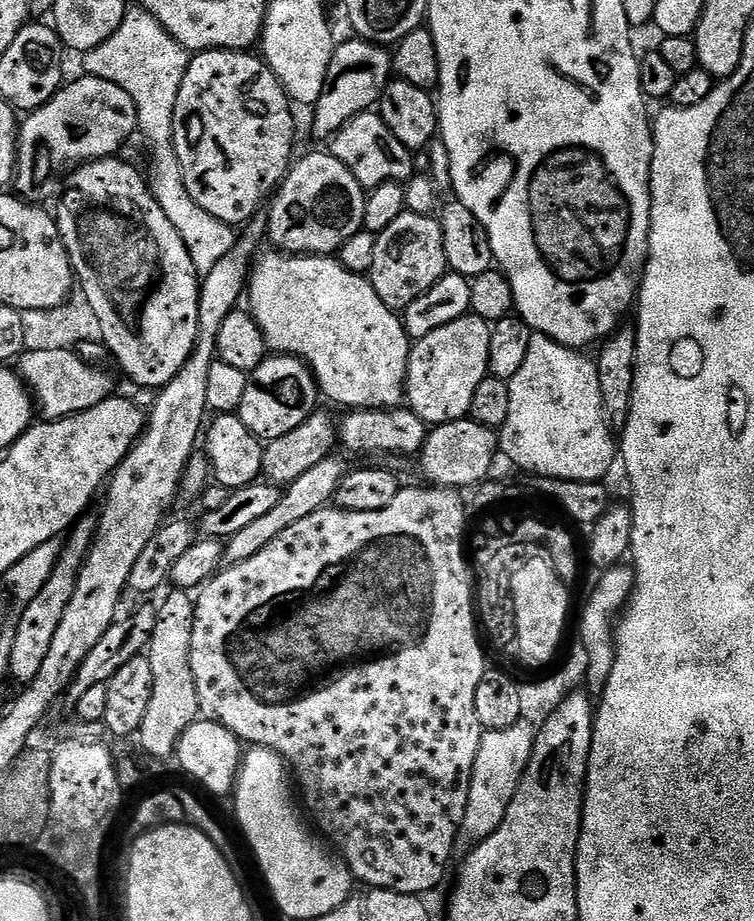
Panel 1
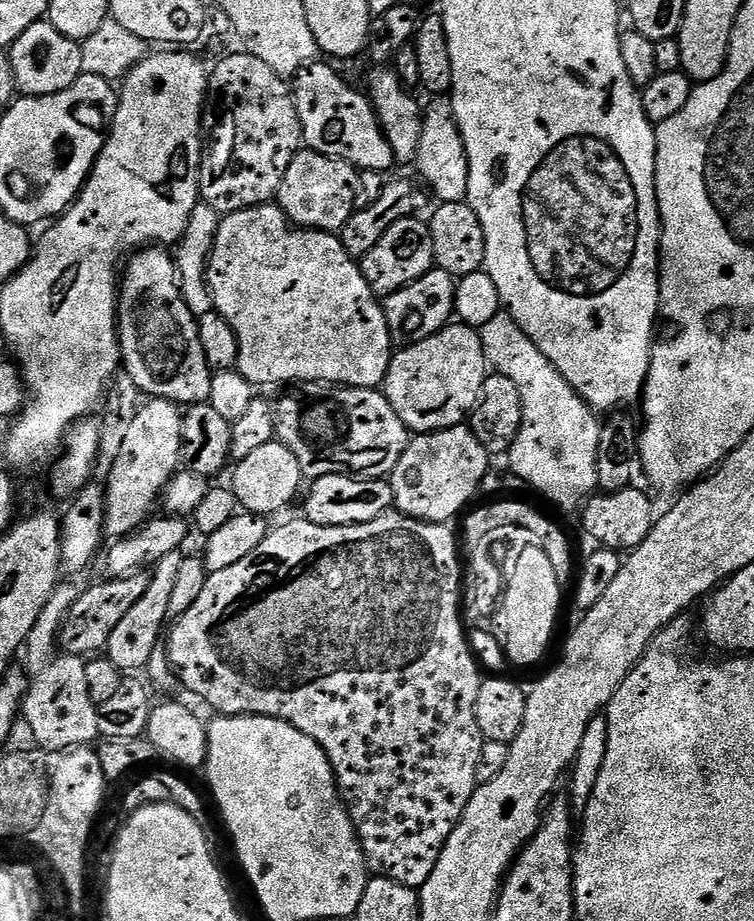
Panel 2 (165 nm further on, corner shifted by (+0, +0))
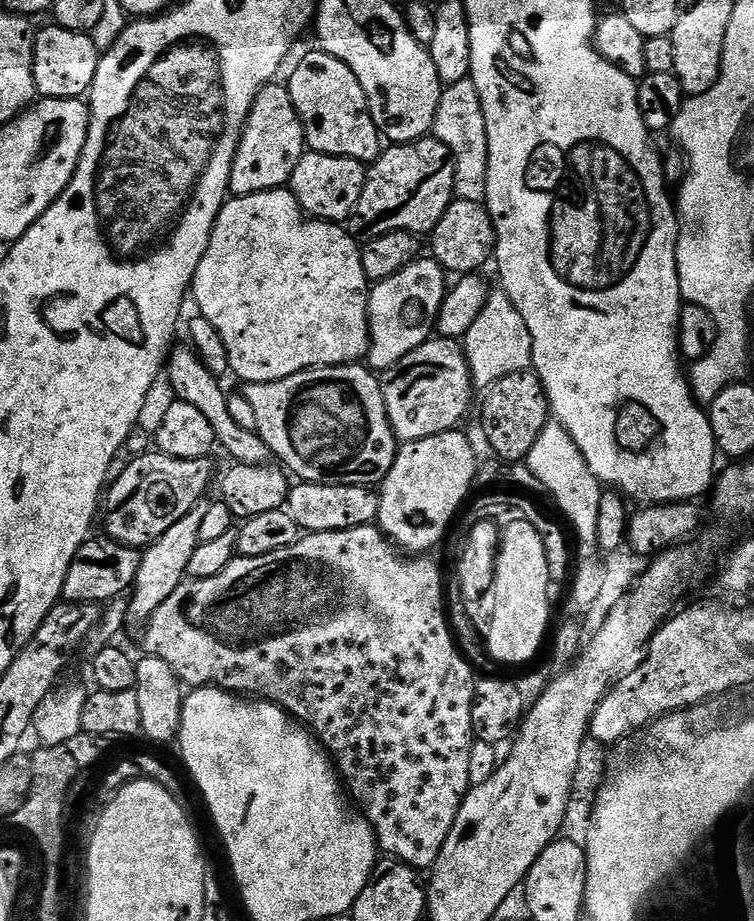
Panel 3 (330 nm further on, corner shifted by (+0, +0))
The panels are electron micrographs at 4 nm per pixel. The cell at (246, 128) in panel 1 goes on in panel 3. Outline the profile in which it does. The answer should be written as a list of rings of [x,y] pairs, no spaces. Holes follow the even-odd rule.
[[[280,82],[266,85],[258,98],[254,98],[254,106],[244,124],[244,133],[228,183],[229,193],[233,197],[249,196],[268,192],[271,188],[285,187],[291,181],[294,166],[298,166],[305,151],[304,126],[300,123],[300,116],[296,113],[287,87]]]

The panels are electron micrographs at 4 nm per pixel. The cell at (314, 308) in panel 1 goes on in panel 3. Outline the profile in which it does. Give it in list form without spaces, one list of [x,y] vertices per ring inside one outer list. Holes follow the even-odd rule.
[[[287,187],[271,188],[268,192],[229,199],[218,214],[216,229],[212,231],[208,249],[198,266],[196,276],[192,279],[191,299],[196,299],[196,304],[200,307],[197,308],[199,315],[205,316],[210,322],[210,326],[214,326],[214,330],[218,330],[218,334],[222,334],[222,342],[226,342],[226,354],[231,375],[233,377],[236,375],[244,384],[269,384],[275,380],[305,372],[308,368],[335,368],[337,364],[354,364],[363,361],[368,355],[370,281],[362,270],[361,245],[354,239],[347,227],[326,220],[305,218],[305,216],[304,209],[300,207],[300,203],[296,201],[294,194]]]

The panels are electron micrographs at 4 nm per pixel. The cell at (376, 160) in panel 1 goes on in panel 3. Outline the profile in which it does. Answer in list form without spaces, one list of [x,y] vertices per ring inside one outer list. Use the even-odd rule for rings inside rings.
[[[315,51],[306,53],[297,62],[292,77],[286,80],[288,93],[294,102],[296,113],[300,116],[300,123],[304,126],[305,145],[313,152],[354,158],[359,160],[361,164],[370,166],[380,157],[382,137],[374,126],[374,118],[368,109],[366,94],[362,90],[358,78],[354,78],[354,70],[350,70],[350,66],[346,66],[346,62],[334,58],[329,52]]]

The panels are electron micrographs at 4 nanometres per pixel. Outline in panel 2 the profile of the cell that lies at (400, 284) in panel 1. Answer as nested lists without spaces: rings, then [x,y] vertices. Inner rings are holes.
[[[405,218],[394,222],[382,238],[378,238],[378,243],[374,245],[374,250],[359,257],[358,263],[370,290],[377,298],[386,298],[422,278],[431,272],[436,259],[434,258],[434,238],[431,227],[424,224],[420,218]]]

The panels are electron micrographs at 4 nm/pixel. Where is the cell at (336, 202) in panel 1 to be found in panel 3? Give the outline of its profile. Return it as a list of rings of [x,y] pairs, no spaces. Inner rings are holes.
[[[308,150],[298,162],[298,166],[294,166],[290,191],[309,217],[343,225],[351,221],[358,206],[358,198],[362,198],[365,175],[365,165],[359,160]]]

